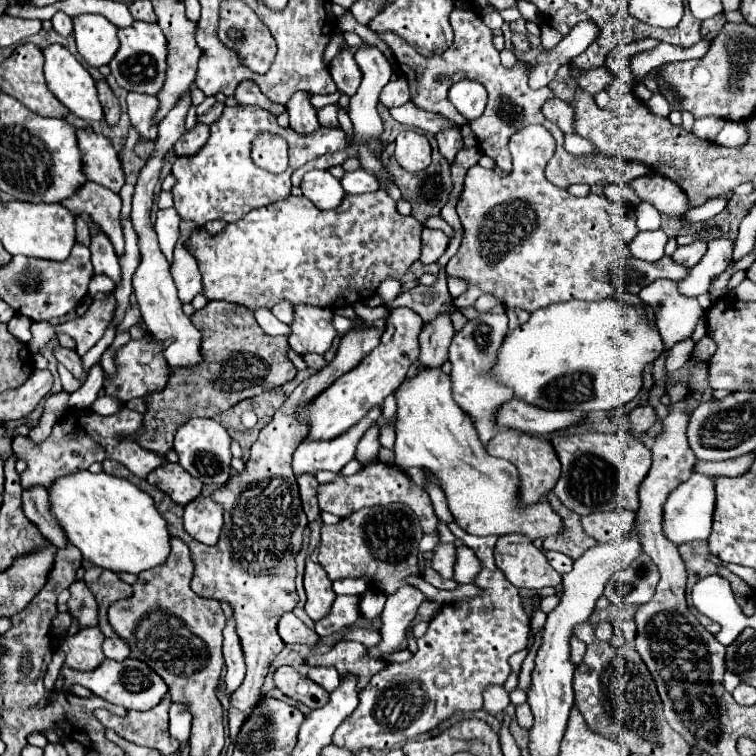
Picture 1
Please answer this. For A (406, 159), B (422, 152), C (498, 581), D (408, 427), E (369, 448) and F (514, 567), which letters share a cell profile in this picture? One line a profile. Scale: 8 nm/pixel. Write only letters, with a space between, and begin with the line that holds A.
A B
C
D
E
F

